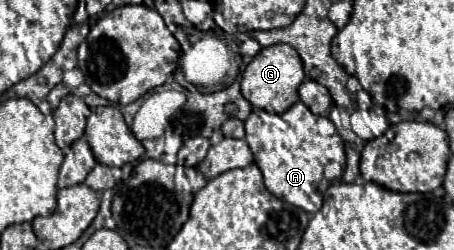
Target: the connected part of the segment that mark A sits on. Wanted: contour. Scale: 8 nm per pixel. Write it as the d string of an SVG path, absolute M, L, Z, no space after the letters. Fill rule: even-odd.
M296 102L284 114L268 114L266 110L254 108L244 124L246 142L258 168L262 170L268 192L306 212L318 212L322 196L330 186L330 180L324 178L324 166L328 162L346 162L345 143L338 136L332 120L316 116L308 110L308 106Z

